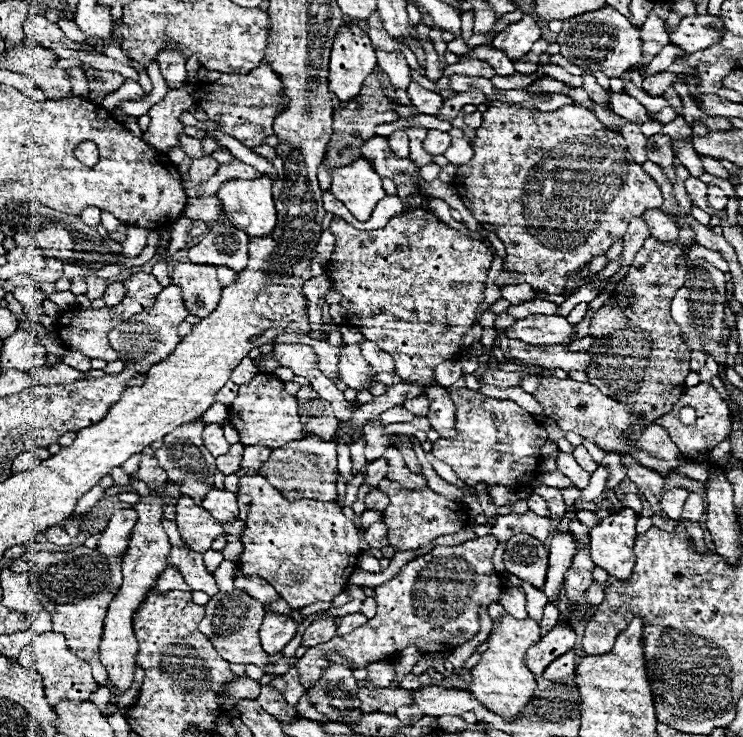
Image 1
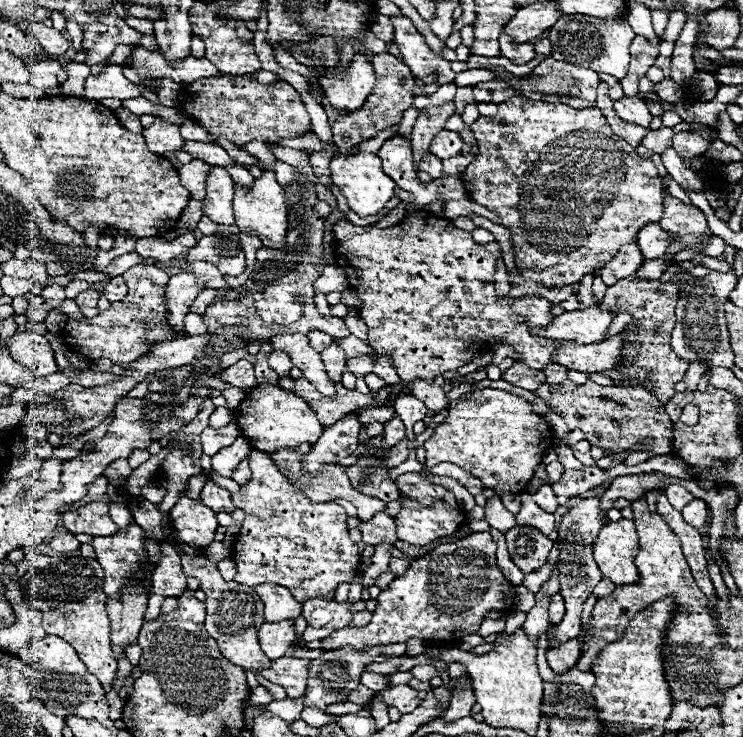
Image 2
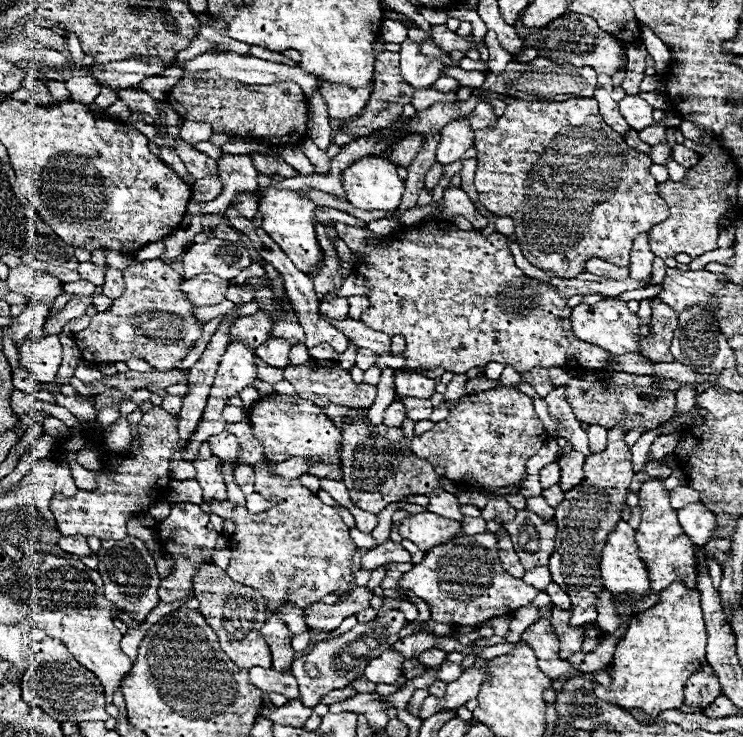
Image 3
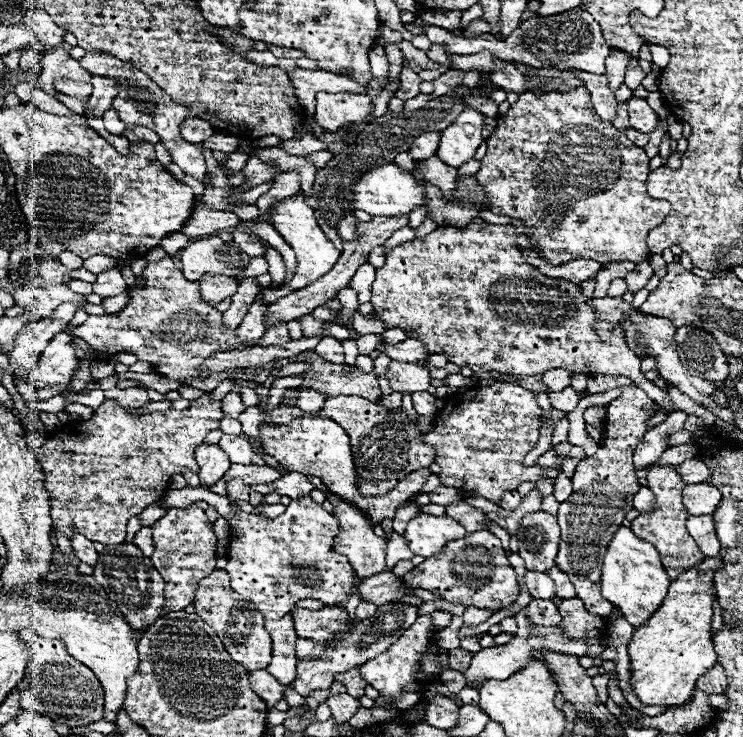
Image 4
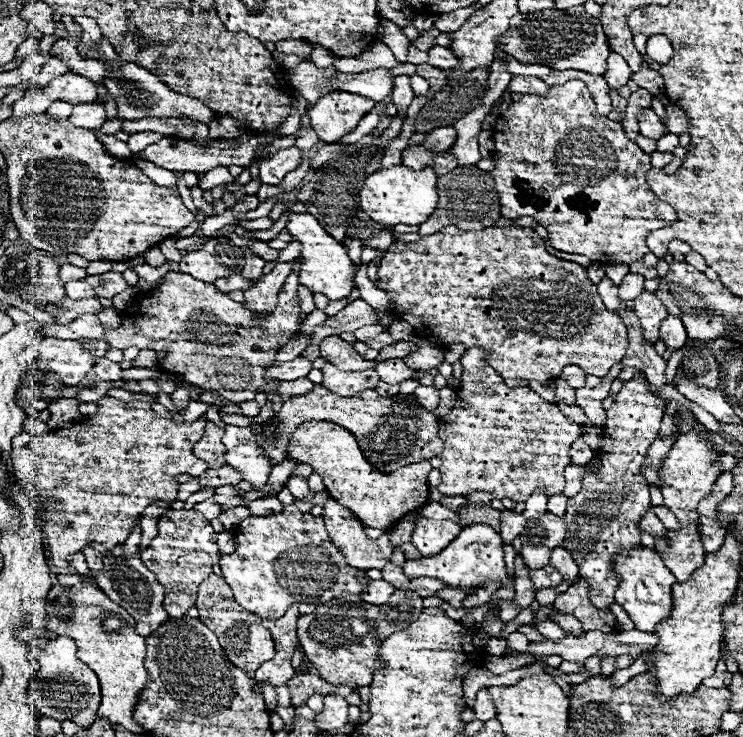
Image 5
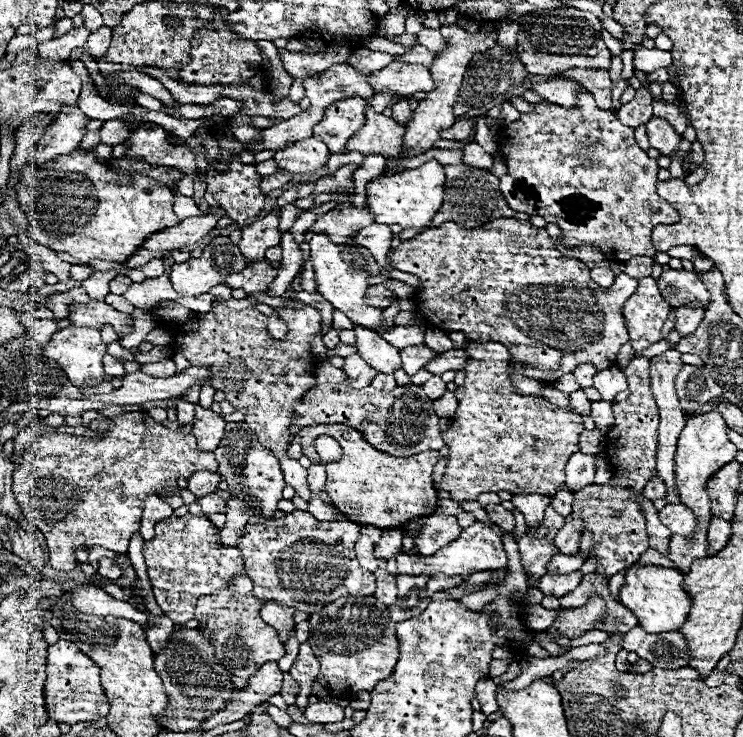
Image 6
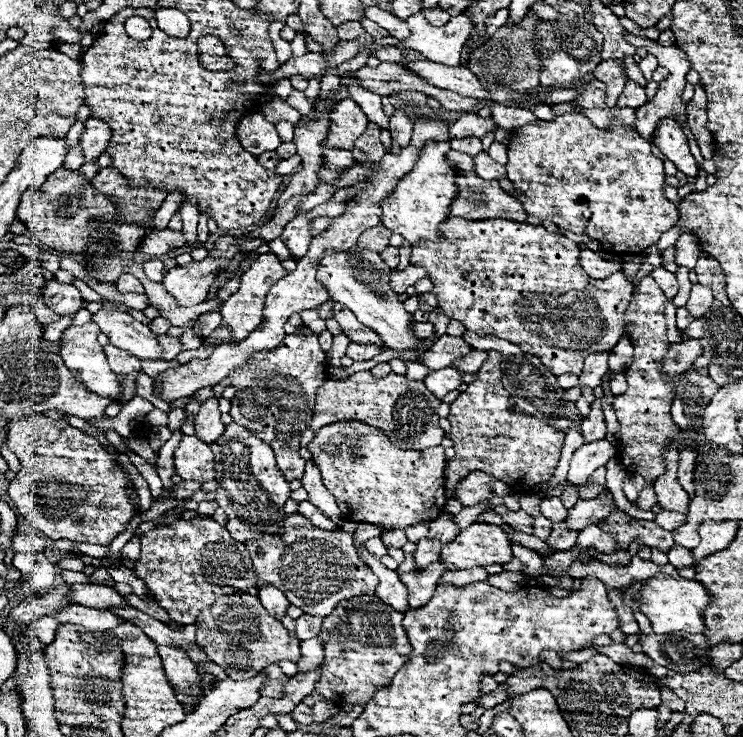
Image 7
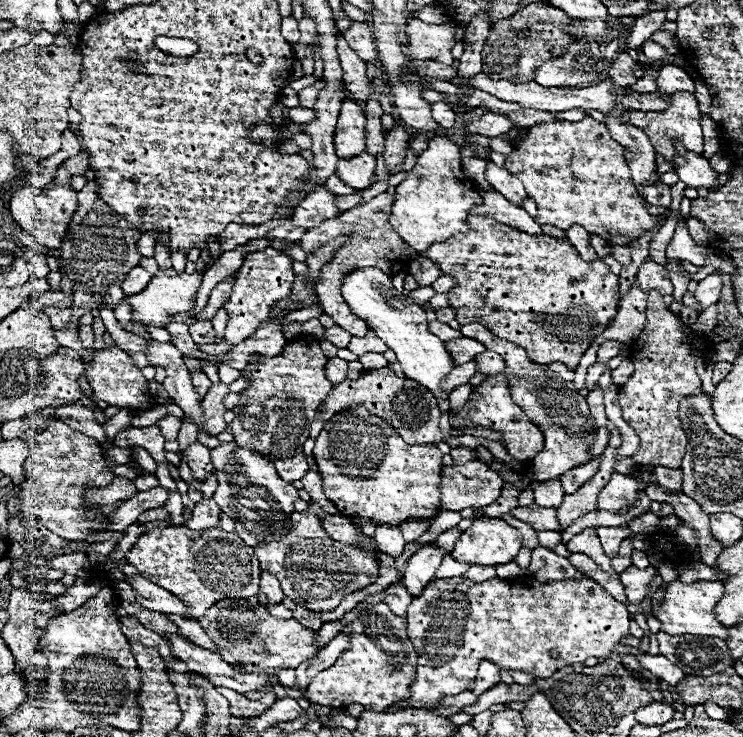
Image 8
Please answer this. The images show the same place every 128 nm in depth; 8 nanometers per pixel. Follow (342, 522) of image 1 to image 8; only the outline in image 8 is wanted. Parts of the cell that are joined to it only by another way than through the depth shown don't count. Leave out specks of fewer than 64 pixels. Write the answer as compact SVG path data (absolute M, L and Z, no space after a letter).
M310 502L304 512L292 512L290 532L276 542L260 542L254 550L260 568L280 578L282 590L290 600L314 612L330 612L348 594L374 584L378 578L378 564L356 546L344 546L344 542L332 540L322 528L318 512L322 512L322 508L314 502Z

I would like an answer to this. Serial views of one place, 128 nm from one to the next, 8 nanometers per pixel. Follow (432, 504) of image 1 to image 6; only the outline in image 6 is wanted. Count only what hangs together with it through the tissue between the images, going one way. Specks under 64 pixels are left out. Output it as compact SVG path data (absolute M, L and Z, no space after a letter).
M432 514L432 518L426 520L426 524L420 528L416 536L416 548L420 556L430 556L432 552L438 552L444 548L448 542L456 540L460 536L460 526L456 524L454 516L446 514Z

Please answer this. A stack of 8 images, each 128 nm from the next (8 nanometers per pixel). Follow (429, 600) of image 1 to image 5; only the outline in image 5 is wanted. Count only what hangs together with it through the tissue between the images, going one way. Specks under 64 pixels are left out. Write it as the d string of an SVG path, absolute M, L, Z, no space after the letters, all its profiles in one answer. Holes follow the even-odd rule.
M472 524L466 526L460 536L446 546L440 554L432 558L418 558L418 560L406 560L404 574L408 578L436 578L442 580L444 586L460 588L468 594L474 594L480 586L488 582L496 582L498 586L508 586L508 570L504 564L504 552L502 552L502 538L498 532L494 532L490 526L484 524ZM552 565L544 566L544 568L530 571L530 579L535 584L536 589L556 587L562 582L562 576L558 574L558 570L554 570ZM258 682L258 684L260 684L260 688L262 688L262 696L264 696L264 702L266 702L268 710L274 712L274 710L276 710L276 702L278 702L276 690L274 690L272 684L268 684L268 682Z

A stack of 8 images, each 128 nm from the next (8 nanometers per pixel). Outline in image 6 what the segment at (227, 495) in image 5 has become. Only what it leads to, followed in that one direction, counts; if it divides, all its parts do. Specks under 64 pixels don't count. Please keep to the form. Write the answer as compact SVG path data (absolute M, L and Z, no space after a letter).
M212 492L212 494L208 494L208 496L202 496L202 498L198 498L198 504L202 506L202 510L204 510L204 514L212 514L212 512L218 512L222 506L220 506L220 498Z

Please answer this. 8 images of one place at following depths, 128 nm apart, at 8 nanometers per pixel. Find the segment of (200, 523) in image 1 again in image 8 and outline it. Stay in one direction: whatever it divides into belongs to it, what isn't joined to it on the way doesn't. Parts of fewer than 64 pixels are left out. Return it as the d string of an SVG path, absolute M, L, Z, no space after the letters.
M186 526L152 528L138 538L124 558L138 568L140 576L182 600L186 604L186 616L194 620L200 618L212 602L258 594L262 570L254 548L246 546L236 532L226 532L222 528L208 528L204 532Z

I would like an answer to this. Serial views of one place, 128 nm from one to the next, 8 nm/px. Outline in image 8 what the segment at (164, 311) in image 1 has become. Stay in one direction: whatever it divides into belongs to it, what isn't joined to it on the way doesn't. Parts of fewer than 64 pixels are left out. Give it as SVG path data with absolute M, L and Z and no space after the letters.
M266 248L266 250L250 254L244 260L242 268L238 270L238 278L234 282L230 300L224 304L226 314L228 314L228 326L224 332L224 340L228 344L238 344L250 338L260 324L270 320L270 310L274 302L290 296L292 282L294 282L292 258L286 256L282 250Z

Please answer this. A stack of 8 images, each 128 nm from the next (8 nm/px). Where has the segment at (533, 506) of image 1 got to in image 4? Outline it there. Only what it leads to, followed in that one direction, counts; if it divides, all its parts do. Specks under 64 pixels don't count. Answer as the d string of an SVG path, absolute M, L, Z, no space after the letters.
M560 474L556 480L554 480L554 496L558 502L564 502L564 498L568 498L572 494L572 484L570 484L570 478Z

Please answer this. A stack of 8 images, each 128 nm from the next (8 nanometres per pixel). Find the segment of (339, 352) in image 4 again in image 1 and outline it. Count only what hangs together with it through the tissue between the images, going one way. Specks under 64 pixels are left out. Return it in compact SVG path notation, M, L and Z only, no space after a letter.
M324 274L320 276L314 276L310 278L308 282L304 282L302 286L302 294L304 298L310 302L308 308L310 308L310 324L312 324L312 330L310 330L310 338L316 338L320 336L320 316L322 316L322 306L324 306L324 296L328 294L330 290L330 282Z

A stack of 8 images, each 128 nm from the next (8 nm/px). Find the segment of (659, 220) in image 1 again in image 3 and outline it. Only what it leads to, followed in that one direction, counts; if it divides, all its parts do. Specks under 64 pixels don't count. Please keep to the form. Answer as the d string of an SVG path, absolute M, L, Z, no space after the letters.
M640 234L640 238L636 238L630 256L632 256L630 276L636 280L648 278L652 274L652 262L656 258L650 250L650 236L648 234Z

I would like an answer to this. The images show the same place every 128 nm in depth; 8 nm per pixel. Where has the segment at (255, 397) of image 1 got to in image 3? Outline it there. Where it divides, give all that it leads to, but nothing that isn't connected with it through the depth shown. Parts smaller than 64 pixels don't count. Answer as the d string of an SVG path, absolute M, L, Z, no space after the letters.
M272 394L272 396L262 396L262 400L256 400L250 406L248 420L252 426L252 434L260 440L268 462L276 464L276 462L284 462L292 456L306 456L306 458L316 456L322 460L322 464L312 464L310 474L316 474L320 478L342 480L342 470L340 470L342 434L336 428L336 424L328 420L328 416L322 412L322 408L316 408L312 402L308 402L300 396Z

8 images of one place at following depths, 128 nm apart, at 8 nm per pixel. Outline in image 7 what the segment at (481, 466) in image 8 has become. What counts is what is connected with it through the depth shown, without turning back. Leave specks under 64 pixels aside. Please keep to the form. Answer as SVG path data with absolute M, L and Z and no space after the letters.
M472 472L458 484L452 498L460 500L464 506L472 506L472 504L476 504L480 500L496 498L496 496L504 498L508 494L510 494L510 488L504 482L492 478L492 476L484 474L484 472Z

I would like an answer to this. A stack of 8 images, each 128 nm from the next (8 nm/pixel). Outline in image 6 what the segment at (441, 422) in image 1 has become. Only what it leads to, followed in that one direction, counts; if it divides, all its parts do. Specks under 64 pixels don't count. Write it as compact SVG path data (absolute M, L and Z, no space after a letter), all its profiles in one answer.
M356 326L354 332L358 338L358 354L374 370L384 372L384 374L394 374L398 368L402 368L398 350L394 346L388 346L388 342L384 342L378 332L372 332L364 326Z

